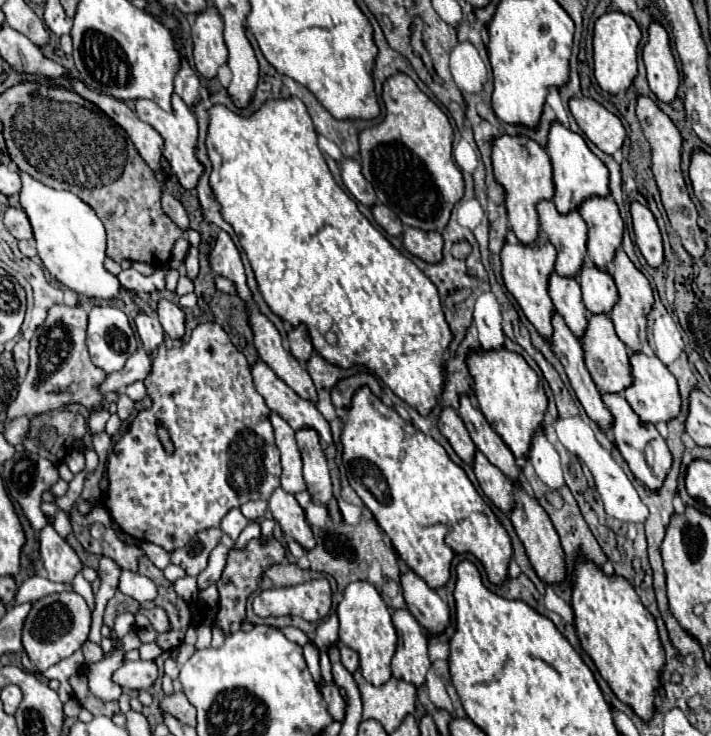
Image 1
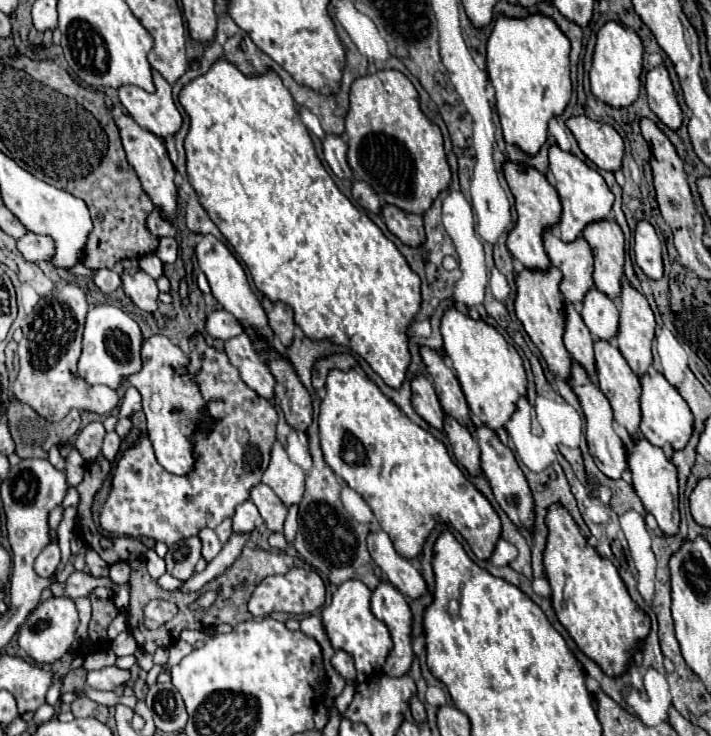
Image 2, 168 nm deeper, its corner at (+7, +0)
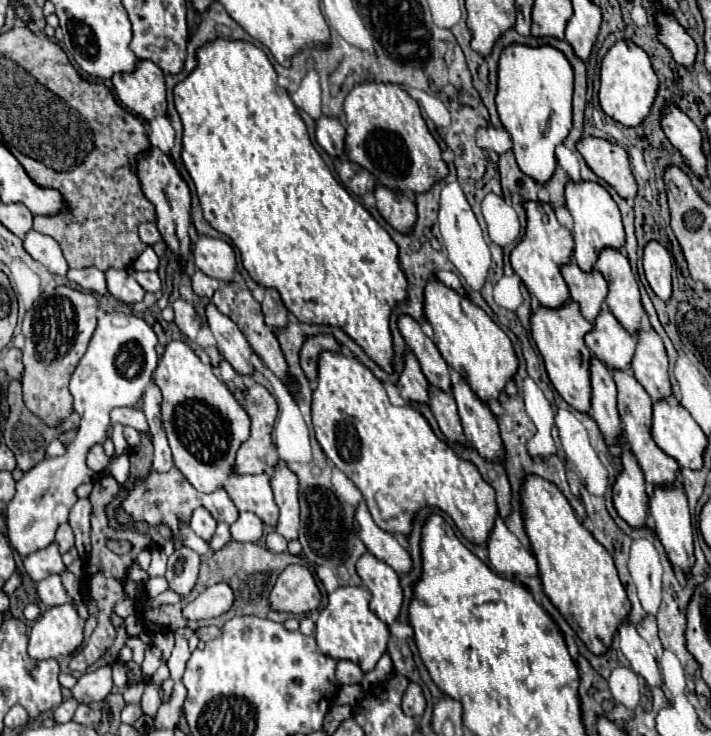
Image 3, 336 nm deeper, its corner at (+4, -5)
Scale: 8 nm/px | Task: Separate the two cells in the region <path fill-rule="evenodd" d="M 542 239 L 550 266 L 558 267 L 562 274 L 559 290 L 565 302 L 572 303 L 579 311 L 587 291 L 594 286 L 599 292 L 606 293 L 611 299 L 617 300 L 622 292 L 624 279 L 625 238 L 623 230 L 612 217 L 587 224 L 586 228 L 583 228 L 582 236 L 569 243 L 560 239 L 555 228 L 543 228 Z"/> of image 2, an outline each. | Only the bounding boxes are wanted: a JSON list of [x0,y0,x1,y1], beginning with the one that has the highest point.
[[582,217,625,300],[542,228,594,311]]

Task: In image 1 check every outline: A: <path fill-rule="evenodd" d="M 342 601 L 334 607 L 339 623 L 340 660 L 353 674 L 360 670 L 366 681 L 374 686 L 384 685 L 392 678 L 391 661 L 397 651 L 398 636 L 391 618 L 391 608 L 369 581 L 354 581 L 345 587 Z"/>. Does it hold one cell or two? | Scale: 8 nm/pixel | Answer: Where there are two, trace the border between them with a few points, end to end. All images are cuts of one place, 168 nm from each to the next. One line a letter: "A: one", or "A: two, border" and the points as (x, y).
A: two, border (339, 644), (342, 643), (349, 646), (358, 655), (359, 669)

